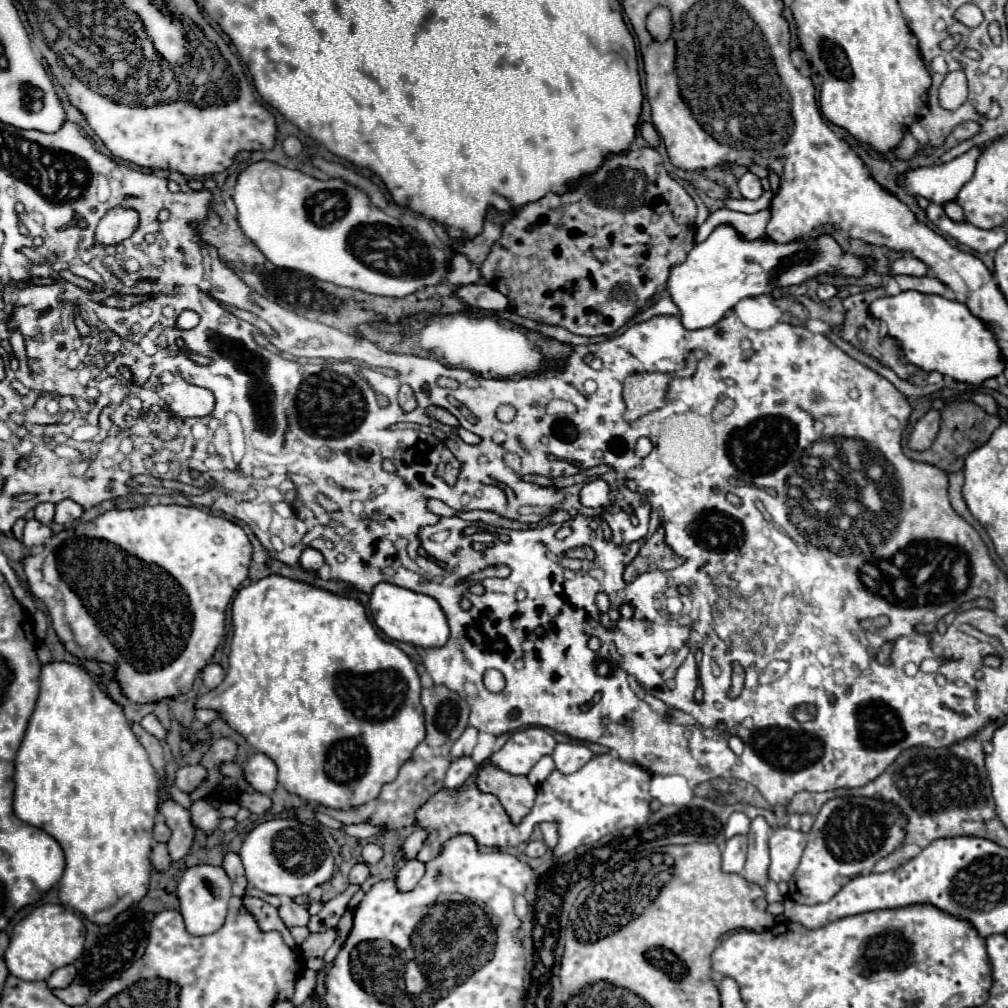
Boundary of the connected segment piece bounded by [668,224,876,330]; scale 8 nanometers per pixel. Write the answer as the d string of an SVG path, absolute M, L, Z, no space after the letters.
M720 224L700 244L694 244L686 262L674 266L668 278L668 292L680 308L680 320L688 330L698 330L718 324L728 310L740 300L762 294L772 294L776 288L800 286L820 274L862 278L876 260L846 252L832 234L812 238L796 238L792 242L776 242L770 236L746 240L730 224Z

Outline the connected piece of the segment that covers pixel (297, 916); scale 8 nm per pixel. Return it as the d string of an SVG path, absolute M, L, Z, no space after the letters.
M282 898L282 904L278 906L278 914L284 920L288 928L292 926L306 926L308 924L308 908L304 904L294 902L292 898Z

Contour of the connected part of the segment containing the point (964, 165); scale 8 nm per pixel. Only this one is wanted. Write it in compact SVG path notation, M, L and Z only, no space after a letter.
M974 146L966 154L938 164L934 168L914 168L898 176L898 184L914 196L922 196L934 204L946 206L948 202L956 200L958 190L974 176L974 166L982 156L984 146Z

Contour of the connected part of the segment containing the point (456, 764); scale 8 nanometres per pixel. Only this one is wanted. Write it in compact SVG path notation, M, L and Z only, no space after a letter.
M468 756L454 760L454 762L450 764L448 772L446 772L444 786L446 786L446 788L458 788L458 786L462 786L462 784L474 774L476 768L478 768L476 762L474 762L472 758L468 758Z

